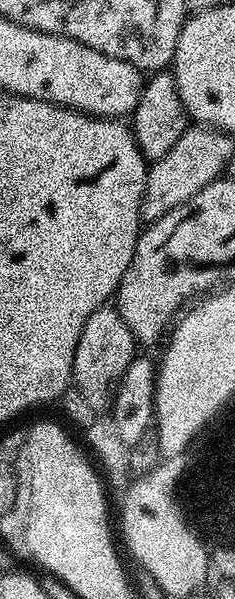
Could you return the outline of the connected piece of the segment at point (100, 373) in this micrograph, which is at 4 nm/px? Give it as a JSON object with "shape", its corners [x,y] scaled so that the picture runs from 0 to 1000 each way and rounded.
{"shape":[[[443,511],[379,524],[379,538],[362,538],[345,564],[328,571],[328,584],[311,591],[302,633],[311,644],[345,654],[409,691],[451,689],[485,674],[515,631],[532,618],[549,618],[549,604],[579,593],[574,559],[549,551],[549,544],[532,544],[502,513]]]}

